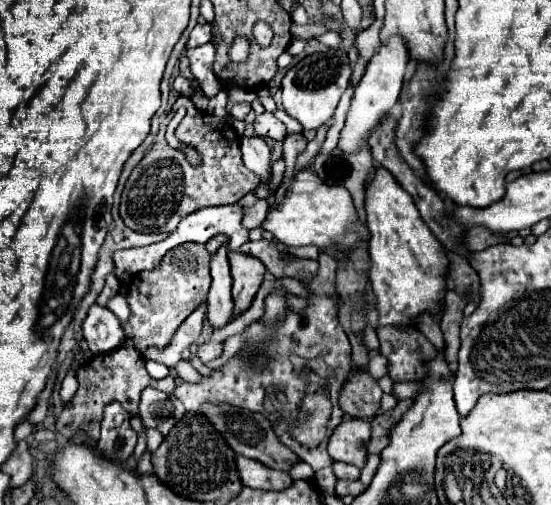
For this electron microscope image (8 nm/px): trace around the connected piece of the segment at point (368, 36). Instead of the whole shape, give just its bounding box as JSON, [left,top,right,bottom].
[353,21,381,85]

